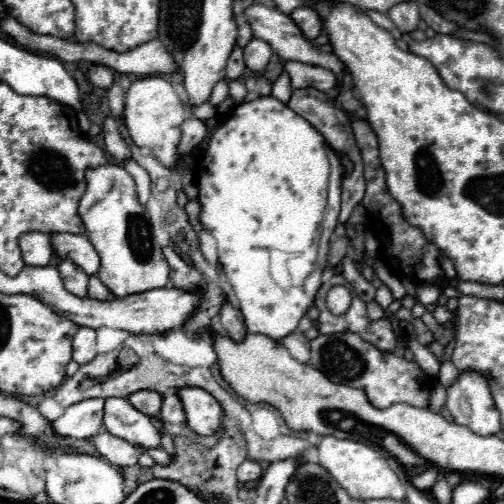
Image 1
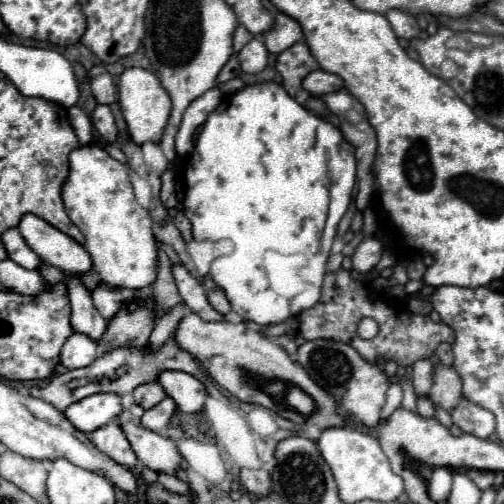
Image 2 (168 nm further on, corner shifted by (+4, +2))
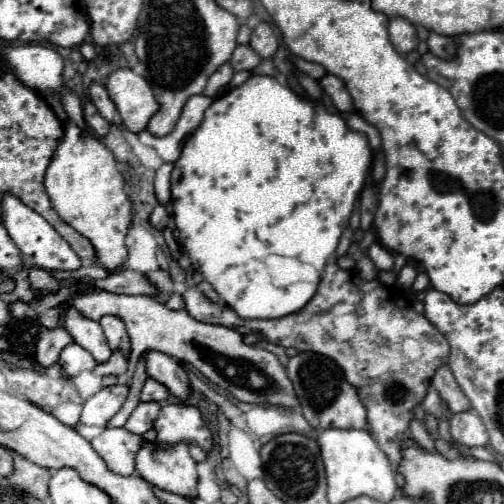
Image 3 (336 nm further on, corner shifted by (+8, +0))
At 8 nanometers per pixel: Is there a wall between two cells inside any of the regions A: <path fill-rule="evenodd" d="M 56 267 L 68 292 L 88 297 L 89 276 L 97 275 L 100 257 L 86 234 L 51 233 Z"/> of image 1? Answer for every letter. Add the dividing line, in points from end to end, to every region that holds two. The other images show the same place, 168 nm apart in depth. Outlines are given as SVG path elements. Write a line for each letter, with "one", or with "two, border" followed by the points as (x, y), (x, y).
A: two, border (58, 260), (70, 259), (88, 276)

